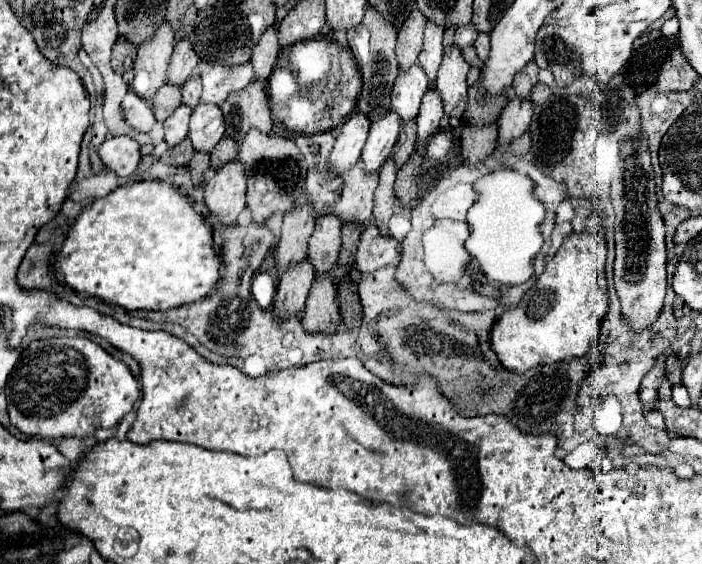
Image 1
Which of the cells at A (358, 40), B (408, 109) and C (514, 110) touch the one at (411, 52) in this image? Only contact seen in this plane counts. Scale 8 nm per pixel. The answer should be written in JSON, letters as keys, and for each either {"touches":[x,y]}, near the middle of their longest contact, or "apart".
{"A":{"touches":[395,51]},"B":{"touches":[408,67]},"C":"apart"}

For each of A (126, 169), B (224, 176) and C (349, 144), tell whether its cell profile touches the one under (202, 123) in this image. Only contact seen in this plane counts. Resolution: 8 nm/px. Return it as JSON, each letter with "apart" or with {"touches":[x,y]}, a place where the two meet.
{"A":"apart","B":"apart","C":"apart"}

